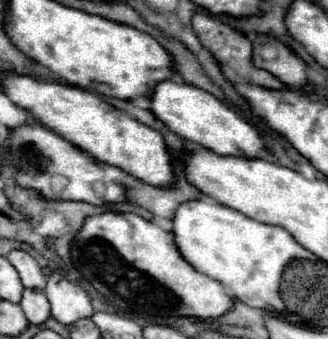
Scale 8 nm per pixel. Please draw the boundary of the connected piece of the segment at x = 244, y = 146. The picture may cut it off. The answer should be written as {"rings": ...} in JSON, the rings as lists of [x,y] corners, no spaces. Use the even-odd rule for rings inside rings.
{"rings":[[[164,79],[154,85],[154,93],[150,97],[150,111],[154,111],[156,119],[160,119],[170,131],[180,135],[186,141],[202,145],[218,155],[232,157],[268,157],[262,137],[256,129],[242,117],[238,117],[232,109],[228,109],[214,95],[188,85],[178,83],[174,79]]]}

